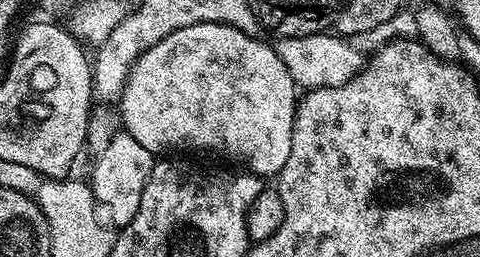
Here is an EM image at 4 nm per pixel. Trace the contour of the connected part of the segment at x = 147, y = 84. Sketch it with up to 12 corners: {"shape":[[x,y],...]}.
{"shape":[[222,23],[140,54],[119,122],[143,148],[218,150],[262,179],[299,90]]}

